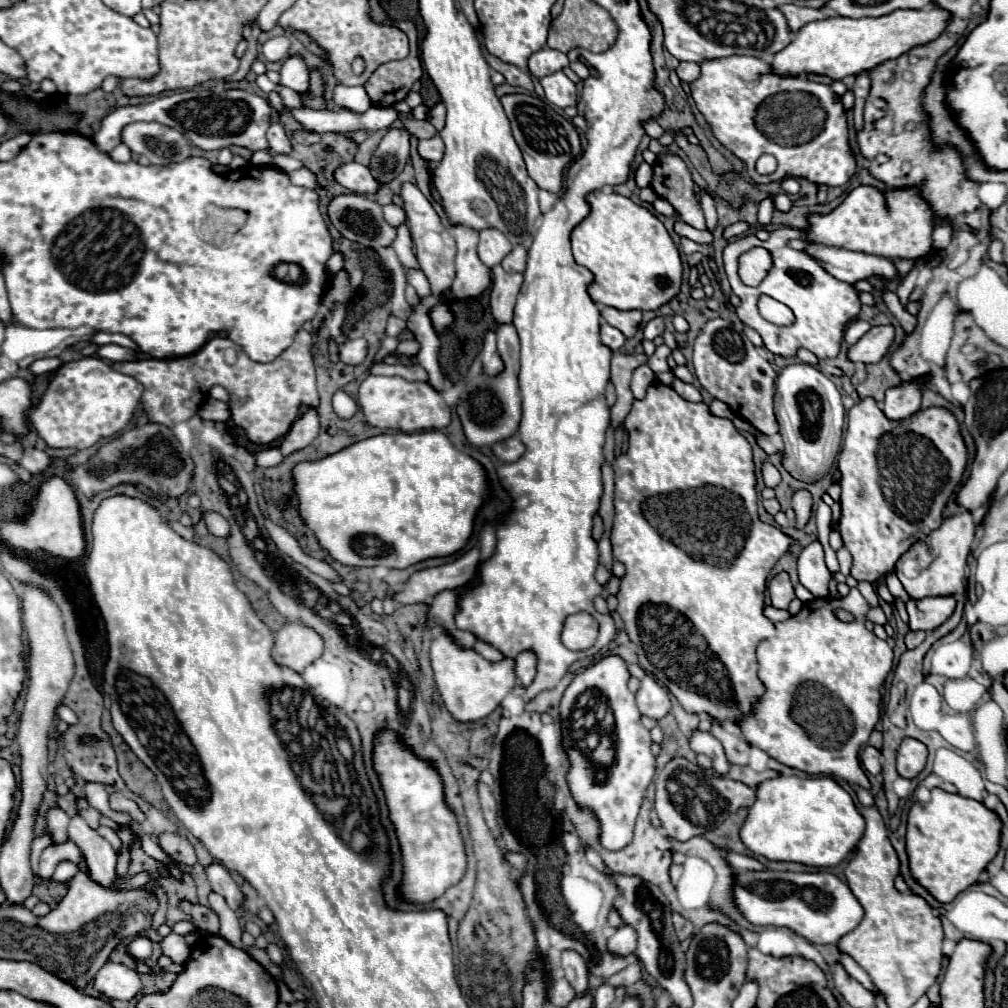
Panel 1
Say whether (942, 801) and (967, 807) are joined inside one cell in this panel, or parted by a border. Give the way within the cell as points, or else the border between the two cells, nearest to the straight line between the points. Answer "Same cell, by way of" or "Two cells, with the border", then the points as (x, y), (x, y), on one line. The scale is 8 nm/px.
Same cell, by way of (954, 800)

